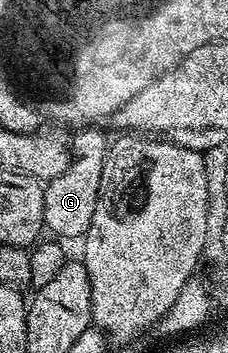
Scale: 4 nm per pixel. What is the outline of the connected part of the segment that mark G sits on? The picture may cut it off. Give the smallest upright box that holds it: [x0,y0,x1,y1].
[43,127,108,240]

